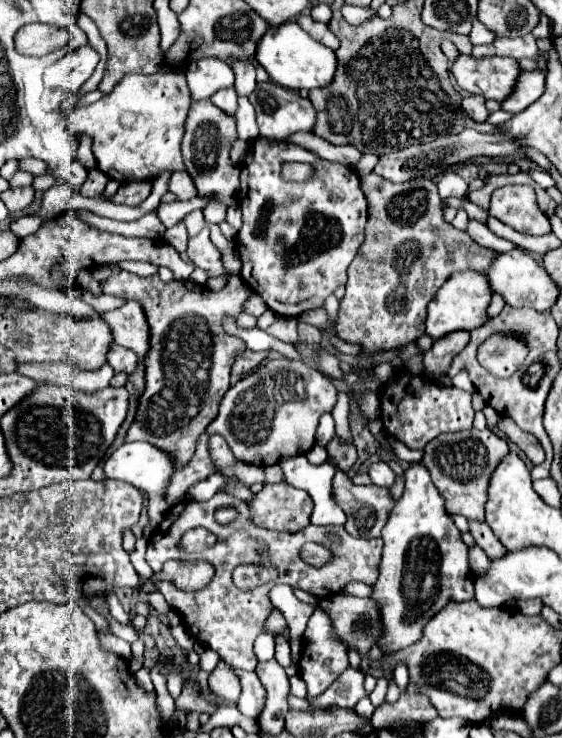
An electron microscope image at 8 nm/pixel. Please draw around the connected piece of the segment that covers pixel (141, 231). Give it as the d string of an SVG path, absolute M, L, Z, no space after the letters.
M77 210L77 214L81 216L81 220L89 222L89 226L103 230L103 232L113 232L113 234L121 234L127 238L151 238L151 240L159 240L165 234L165 226L159 222L157 214L151 212L135 222L119 222L119 220L109 220L109 218L101 218L89 210Z

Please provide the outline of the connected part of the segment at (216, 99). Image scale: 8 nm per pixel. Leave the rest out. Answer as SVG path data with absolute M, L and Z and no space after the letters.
M225 88L225 90L219 90L217 94L211 96L211 102L221 108L225 114L233 116L235 110L237 110L237 94L233 88Z

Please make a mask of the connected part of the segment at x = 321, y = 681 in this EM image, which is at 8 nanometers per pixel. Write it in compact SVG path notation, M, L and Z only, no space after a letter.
M317 608L313 612L313 616L309 618L307 630L303 634L303 656L301 656L301 662L299 662L299 674L305 680L307 690L309 690L307 696L317 698L319 694L323 694L347 670L347 666L349 666L349 658L347 658L345 644L341 644L335 638L327 614L321 608Z

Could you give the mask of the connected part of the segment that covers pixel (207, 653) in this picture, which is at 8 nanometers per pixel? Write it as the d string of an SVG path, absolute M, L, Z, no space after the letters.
M195 642L195 652L199 654L199 668L205 672L211 672L215 668L215 664L219 662L219 656L201 642Z

